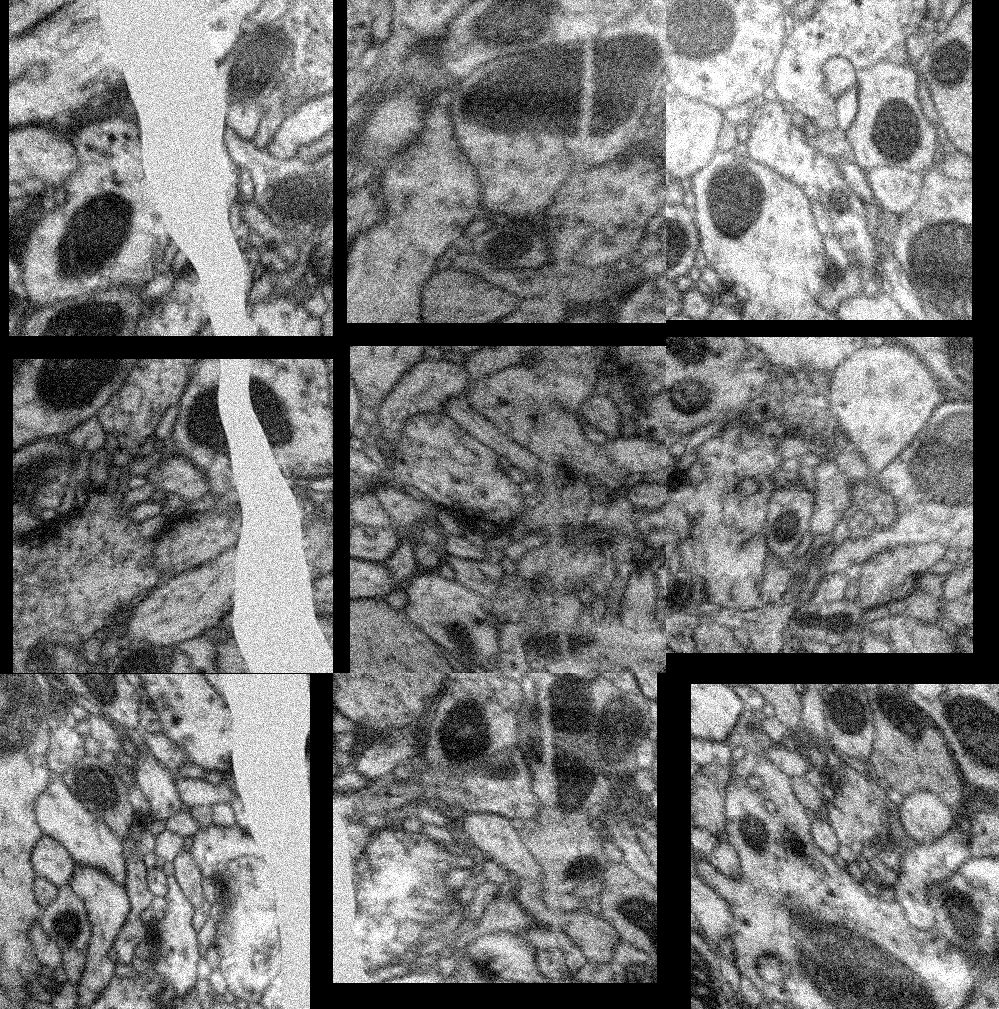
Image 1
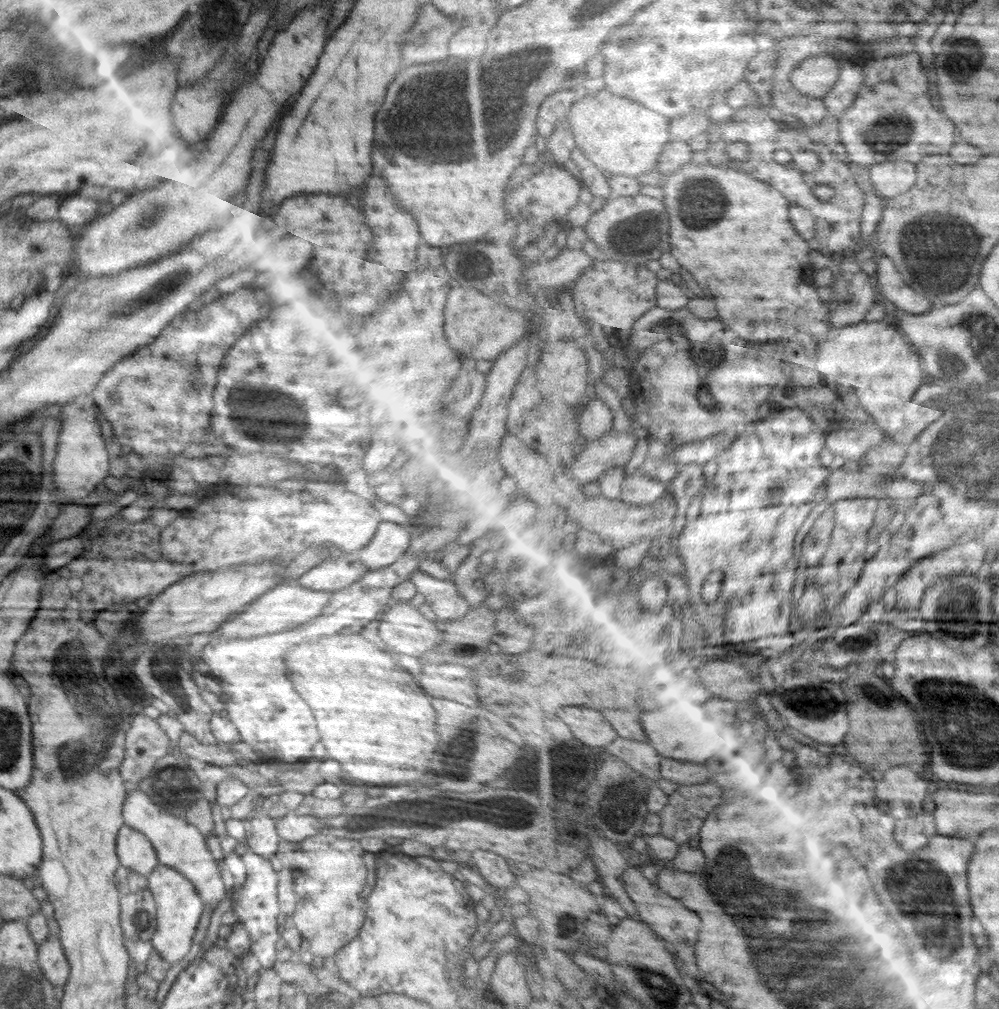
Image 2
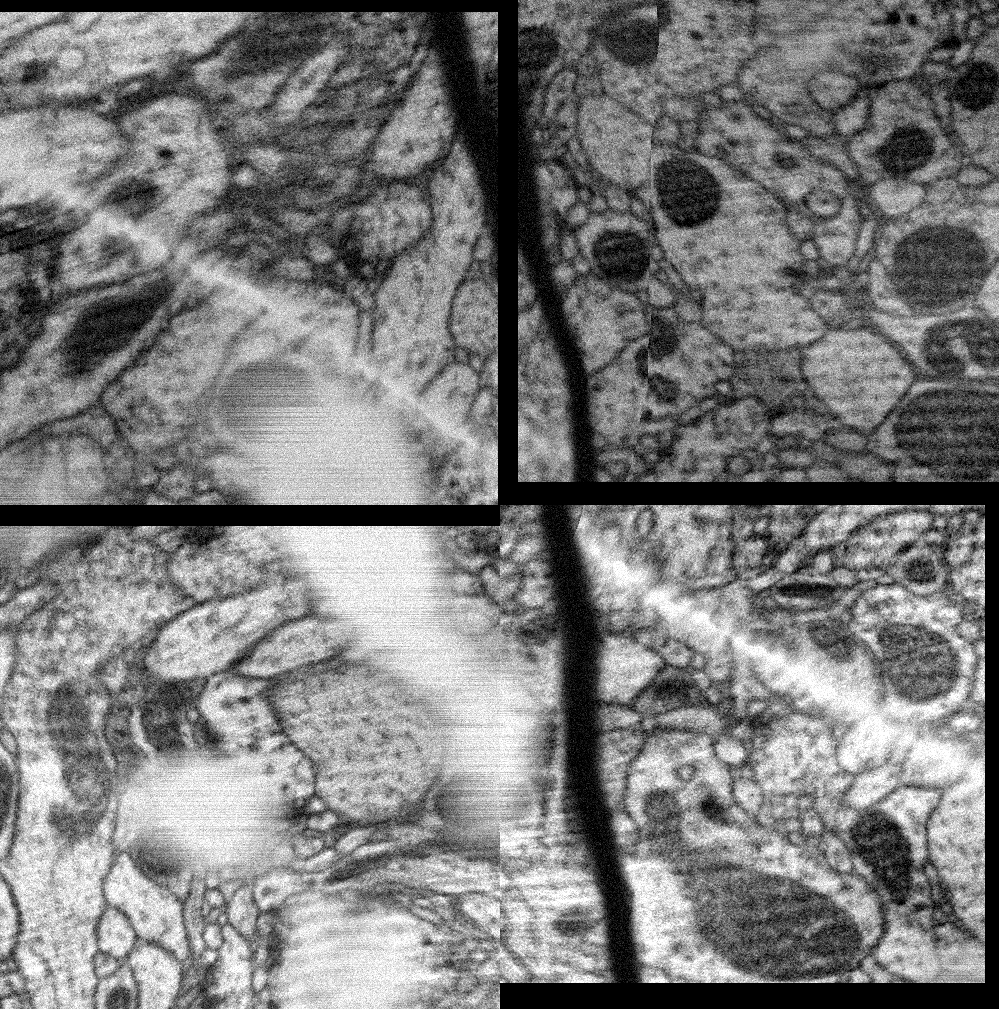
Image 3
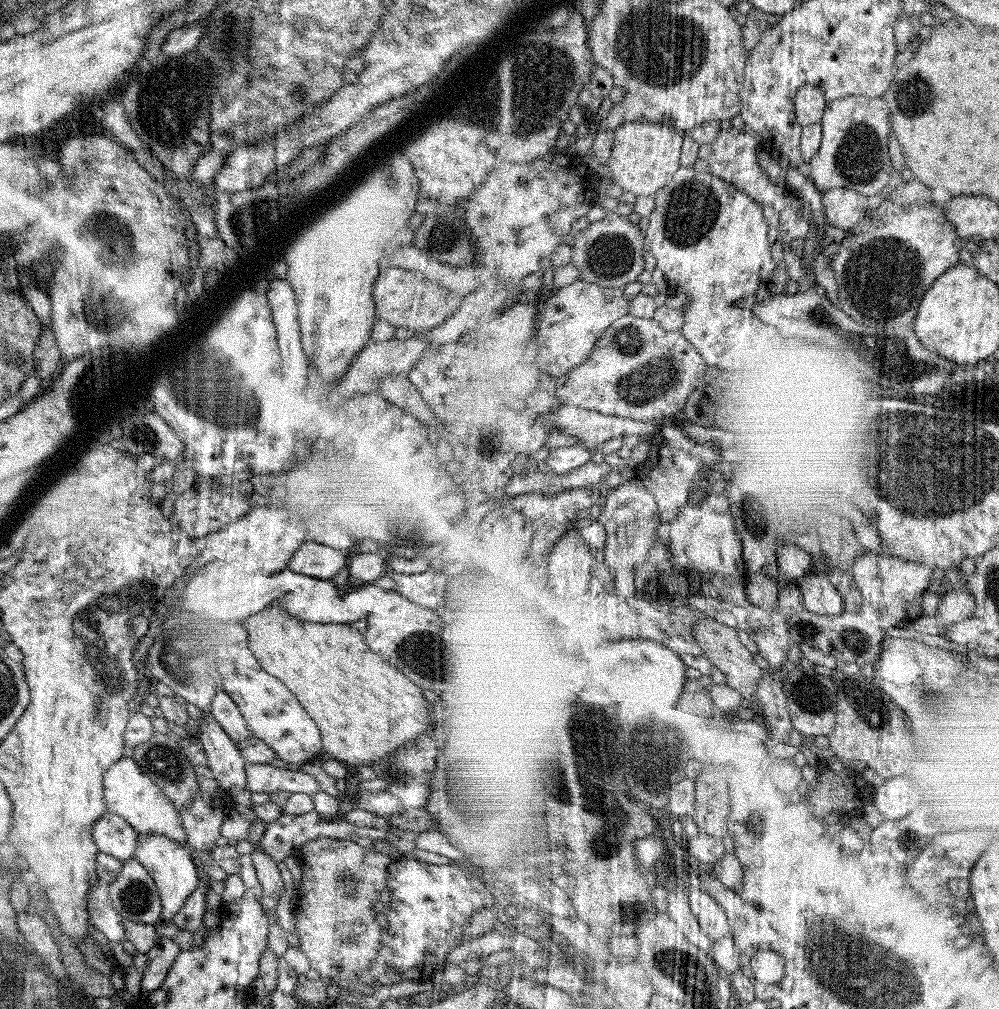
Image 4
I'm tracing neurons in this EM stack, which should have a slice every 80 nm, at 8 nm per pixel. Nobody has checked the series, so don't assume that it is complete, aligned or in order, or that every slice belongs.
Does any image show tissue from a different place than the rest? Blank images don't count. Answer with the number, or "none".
none

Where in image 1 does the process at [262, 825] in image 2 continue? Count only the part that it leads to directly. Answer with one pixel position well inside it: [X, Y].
[189, 880]

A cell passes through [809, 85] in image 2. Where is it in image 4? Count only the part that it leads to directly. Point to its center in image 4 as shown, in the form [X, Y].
[810, 104]

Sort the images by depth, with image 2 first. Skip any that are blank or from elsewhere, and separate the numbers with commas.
2, 3, 1, 4

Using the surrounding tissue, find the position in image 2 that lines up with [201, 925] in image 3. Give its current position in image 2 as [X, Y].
[220, 850]

